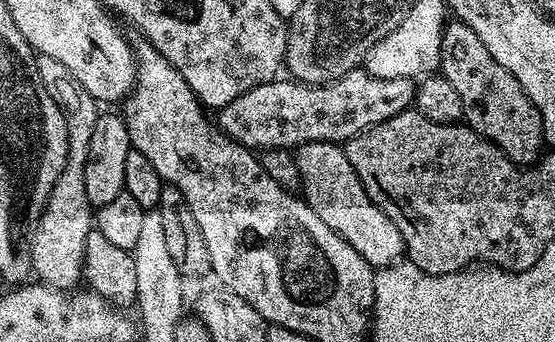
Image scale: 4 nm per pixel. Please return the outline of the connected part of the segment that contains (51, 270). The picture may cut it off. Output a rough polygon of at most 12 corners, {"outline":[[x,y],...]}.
{"outline":[[61,62],[35,65],[67,123],[67,161],[31,239],[31,271],[51,288],[83,280],[93,231],[85,194],[101,112]]}

